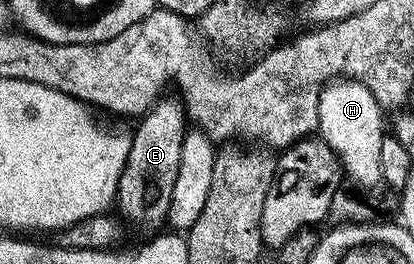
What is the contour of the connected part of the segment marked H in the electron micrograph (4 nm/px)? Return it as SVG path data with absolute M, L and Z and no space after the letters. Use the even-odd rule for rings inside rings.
M346 77L328 82L318 101L318 134L342 161L346 176L363 189L373 189L382 182L381 141L383 127L383 109L375 95L364 83Z

